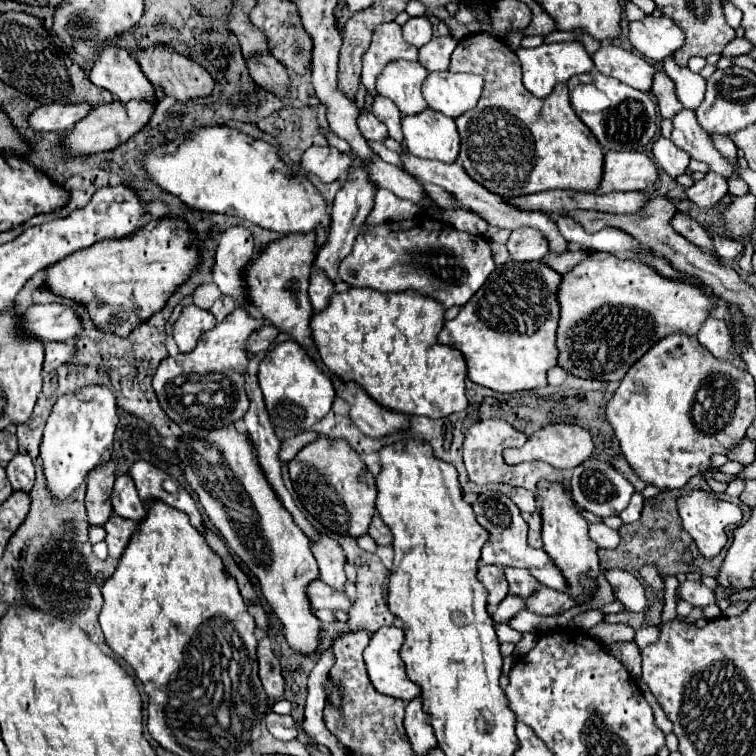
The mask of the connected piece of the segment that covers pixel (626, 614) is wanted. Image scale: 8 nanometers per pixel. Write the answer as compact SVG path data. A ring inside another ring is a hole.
M623 610L616 615L607 614L604 616L604 622L607 623L622 623L632 626L634 629L642 627L644 617L638 617L638 613L633 613L628 610Z

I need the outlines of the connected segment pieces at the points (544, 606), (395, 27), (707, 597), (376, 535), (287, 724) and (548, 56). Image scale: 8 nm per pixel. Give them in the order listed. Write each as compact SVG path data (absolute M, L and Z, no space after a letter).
M539 586L527 600L525 600L525 610L541 616L555 616L563 614L573 608L573 600L565 592L551 590L547 586Z
M395 22L381 24L373 32L373 42L369 50L363 54L363 70L361 70L361 82L367 90L367 94L377 96L375 80L383 72L385 64L393 60L417 60L417 48L407 44L401 36L401 26Z
M685 580L683 584L679 584L677 594L679 594L685 602L689 602L689 604L693 604L693 606L709 606L709 604L715 602L713 592L711 592L709 588L705 588L701 582Z
M375 514L371 524L369 524L369 532L367 532L379 546L389 546L393 542L393 536L389 532L389 528L383 524L383 520Z
M275 712L267 714L267 730L271 732L271 736L275 736L277 740L289 742L293 738L297 738L297 728L291 716L281 716Z
M561 42L561 44L541 44L537 48L519 48L517 52L521 66L523 66L523 84L525 88L537 96L537 98L547 98L555 84L567 82L575 74L589 72L593 68L591 56L585 52L583 44L579 42Z

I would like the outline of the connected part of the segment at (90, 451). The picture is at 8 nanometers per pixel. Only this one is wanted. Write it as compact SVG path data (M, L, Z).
M83 386L73 394L63 394L55 406L51 416L47 418L43 442L41 442L41 458L43 472L47 478L49 490L57 498L67 498L71 492L85 482L87 474L101 464L101 454L105 448L113 444L113 434L119 422L115 392L107 386Z

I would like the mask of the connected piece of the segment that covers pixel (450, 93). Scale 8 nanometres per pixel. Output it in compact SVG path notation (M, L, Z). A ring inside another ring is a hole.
M449 70L431 72L423 82L423 98L433 110L457 118L475 108L481 88L483 78L475 74L453 74Z

